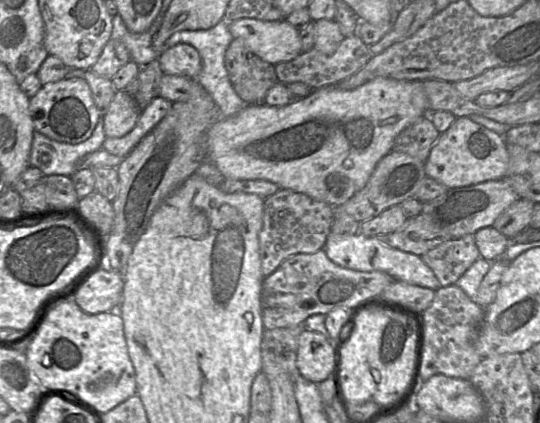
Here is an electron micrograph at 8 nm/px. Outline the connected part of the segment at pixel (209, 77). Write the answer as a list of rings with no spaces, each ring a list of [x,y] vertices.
[[[222,19],[214,27],[206,30],[182,30],[171,35],[163,45],[163,51],[176,44],[188,44],[194,47],[202,61],[202,70],[195,78],[196,81],[208,92],[214,103],[220,110],[221,117],[229,117],[241,111],[247,105],[235,92],[228,72],[225,68],[225,53],[230,43],[234,39],[231,35],[228,23]]]

